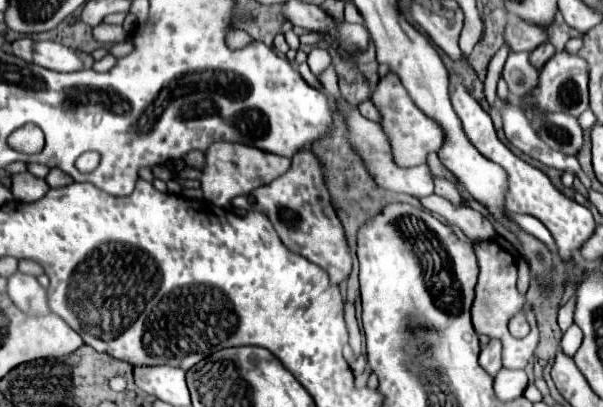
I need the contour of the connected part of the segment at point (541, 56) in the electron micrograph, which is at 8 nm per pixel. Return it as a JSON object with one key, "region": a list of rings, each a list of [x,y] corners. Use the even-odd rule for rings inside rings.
{"region":[[[544,42],[544,44],[540,44],[536,50],[530,52],[530,64],[532,64],[536,70],[540,70],[540,68],[550,60],[552,54],[554,54],[554,46],[552,46],[550,42]]]}

